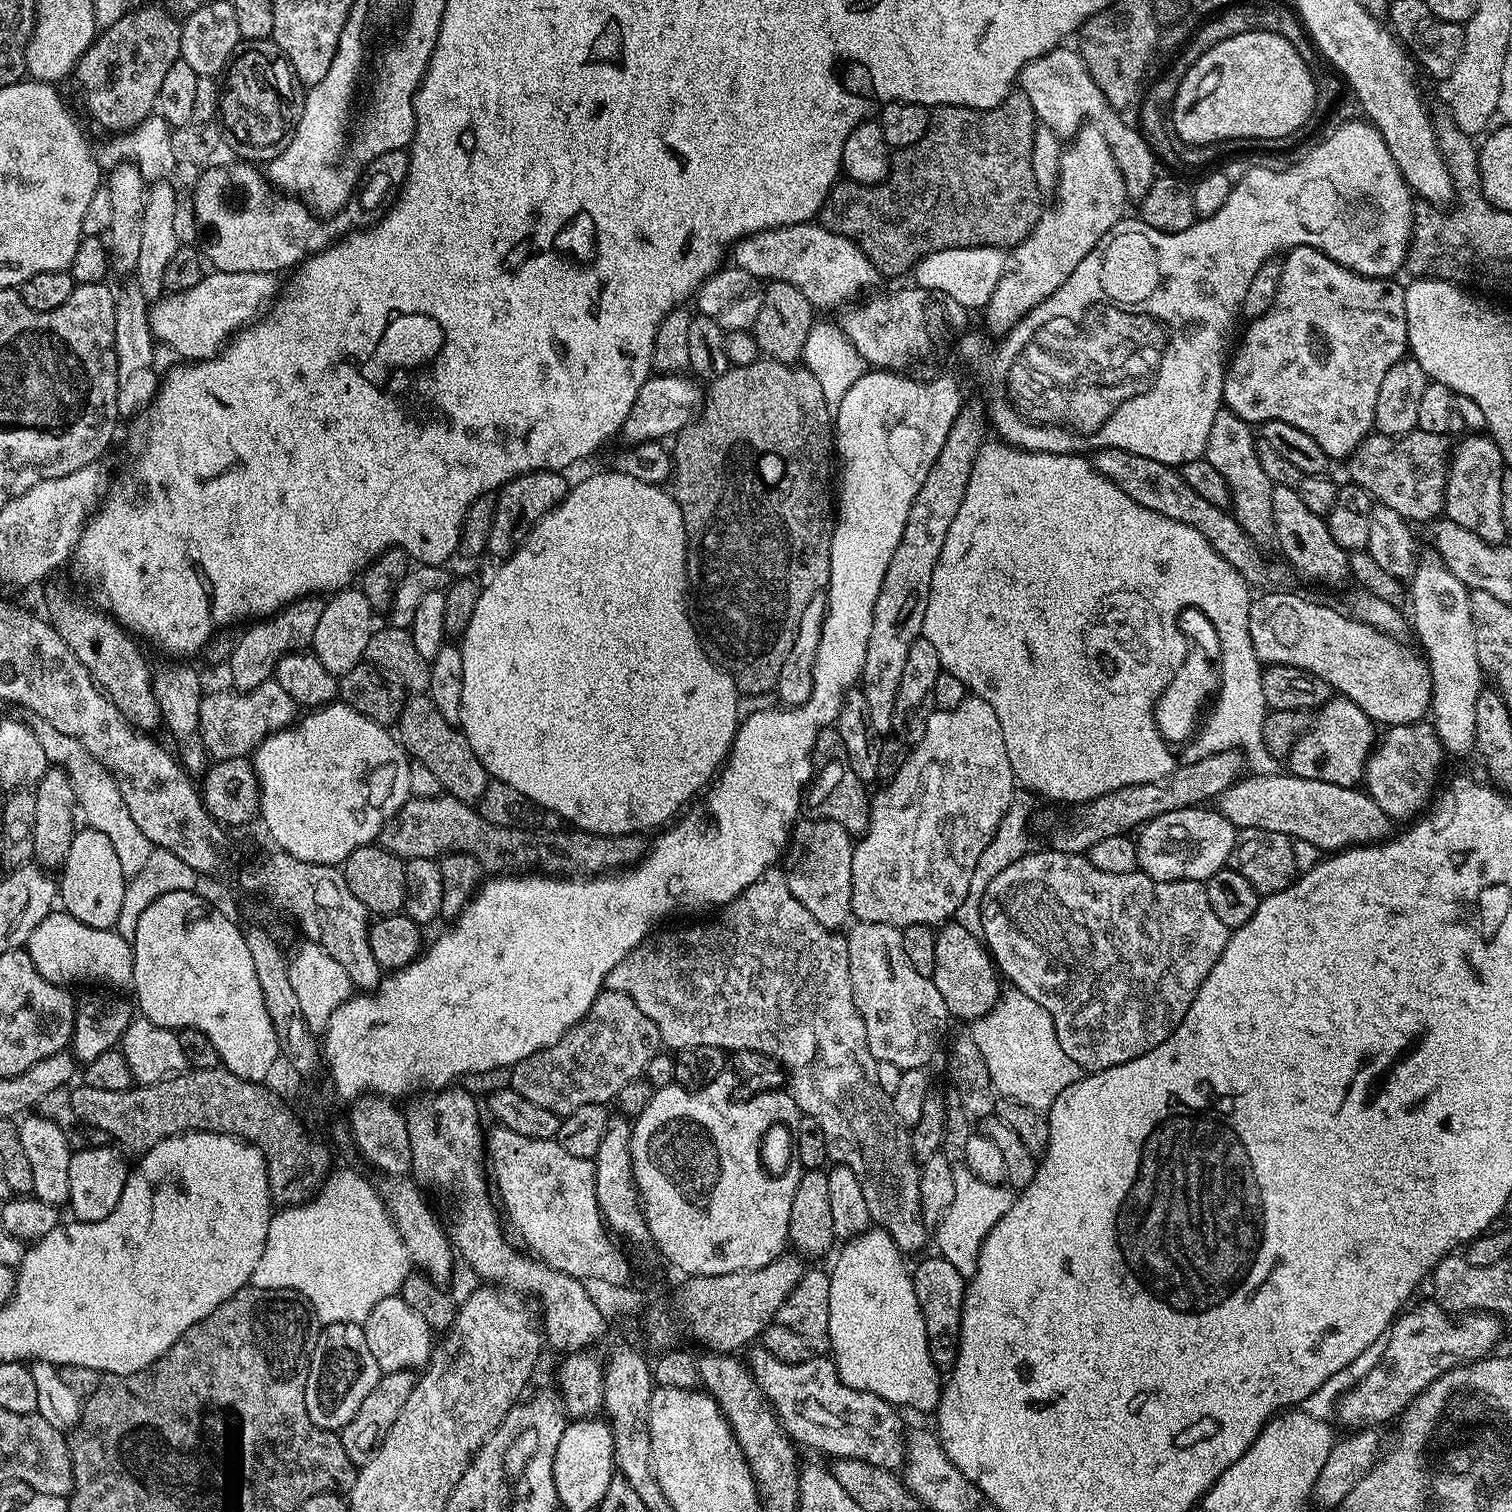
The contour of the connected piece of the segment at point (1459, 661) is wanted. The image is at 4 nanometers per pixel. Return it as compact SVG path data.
M1431 558L1417 563L1415 572L1410 577L1410 600L1412 596L1412 612L1410 611L1410 628L1420 639L1419 647L1428 661L1428 669L1432 675L1432 706L1430 723L1435 728L1440 747L1445 753L1460 756L1463 752L1471 753L1476 747L1474 738L1474 705L1478 702L1478 694L1485 687L1486 677L1480 670L1478 650L1474 650L1474 622L1470 614L1470 589L1458 582L1454 574L1439 559Z

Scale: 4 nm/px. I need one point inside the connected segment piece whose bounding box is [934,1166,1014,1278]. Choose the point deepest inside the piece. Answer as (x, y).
(977, 1206)

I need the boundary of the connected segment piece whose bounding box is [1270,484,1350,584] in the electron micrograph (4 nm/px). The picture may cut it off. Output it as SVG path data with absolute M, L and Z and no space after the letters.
M1274 484L1270 494L1270 510L1276 531L1275 543L1280 543L1281 554L1302 579L1313 580L1316 584L1340 584L1344 579L1349 579L1348 552L1334 542L1327 519L1309 510L1295 488Z

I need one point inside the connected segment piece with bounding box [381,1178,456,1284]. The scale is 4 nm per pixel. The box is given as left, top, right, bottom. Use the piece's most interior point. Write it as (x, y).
(429, 1248)

